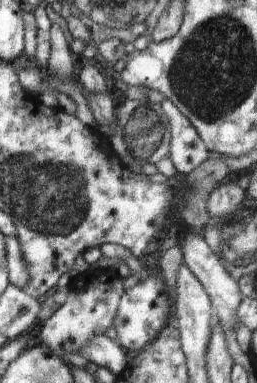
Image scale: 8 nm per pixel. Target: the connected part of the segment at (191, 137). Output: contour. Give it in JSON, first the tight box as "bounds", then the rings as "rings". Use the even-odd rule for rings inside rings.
{"bounds":[157,98,209,176],"rings":[[[165,98],[157,109],[165,112],[169,119],[171,132],[169,159],[178,173],[186,176],[208,158],[209,151],[199,137],[198,131],[169,98]]]}

